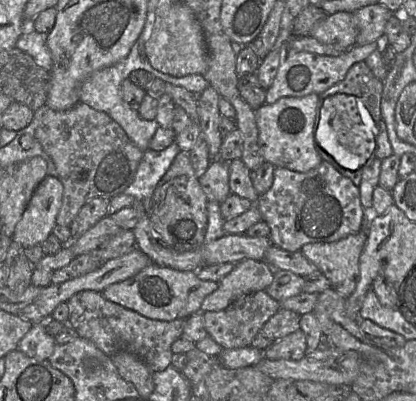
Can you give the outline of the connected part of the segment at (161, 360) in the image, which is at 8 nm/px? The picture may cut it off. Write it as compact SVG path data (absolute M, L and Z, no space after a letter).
M83 290L68 301L69 323L78 336L93 342L111 356L125 351L137 356L152 372L166 370L172 363L172 344L182 337L186 319L161 321L147 318L138 312L106 299L102 292Z

